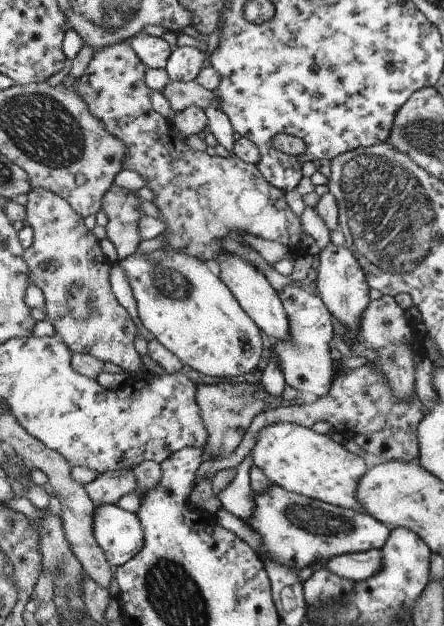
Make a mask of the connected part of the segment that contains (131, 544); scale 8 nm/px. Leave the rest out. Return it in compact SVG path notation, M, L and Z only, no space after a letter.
M100 504L94 508L92 536L112 568L136 556L144 546L137 515L114 504Z

